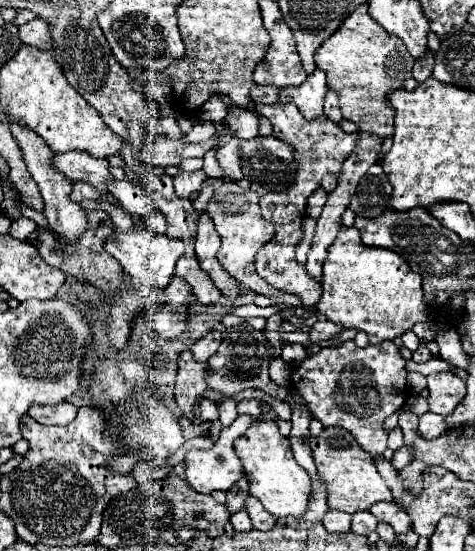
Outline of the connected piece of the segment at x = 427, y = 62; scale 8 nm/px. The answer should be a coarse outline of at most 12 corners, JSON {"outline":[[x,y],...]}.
{"outline":[[433,52],[417,60],[413,78],[423,82],[431,78]]}

